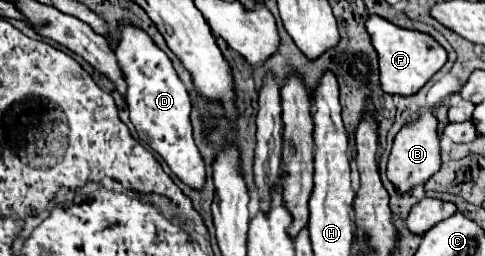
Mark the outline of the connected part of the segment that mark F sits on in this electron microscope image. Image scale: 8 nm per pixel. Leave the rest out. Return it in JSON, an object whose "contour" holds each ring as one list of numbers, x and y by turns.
{"contour":[[369,16,365,22,365,28,371,36,371,44,379,56,379,74,381,74,381,88,385,94,399,94,399,96,411,96,417,94,427,80,441,70,441,66,447,62,447,52,443,46,439,46,429,34,403,30,391,22,387,22,381,16]]}

